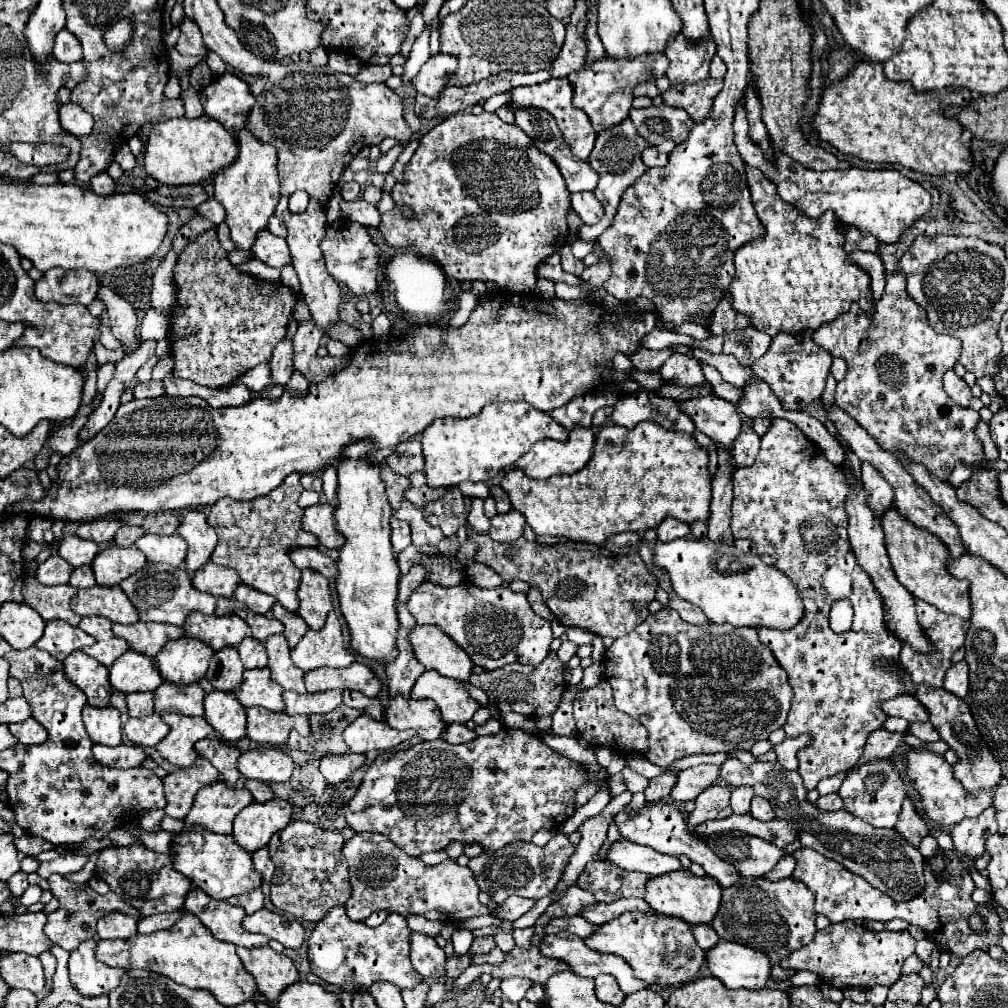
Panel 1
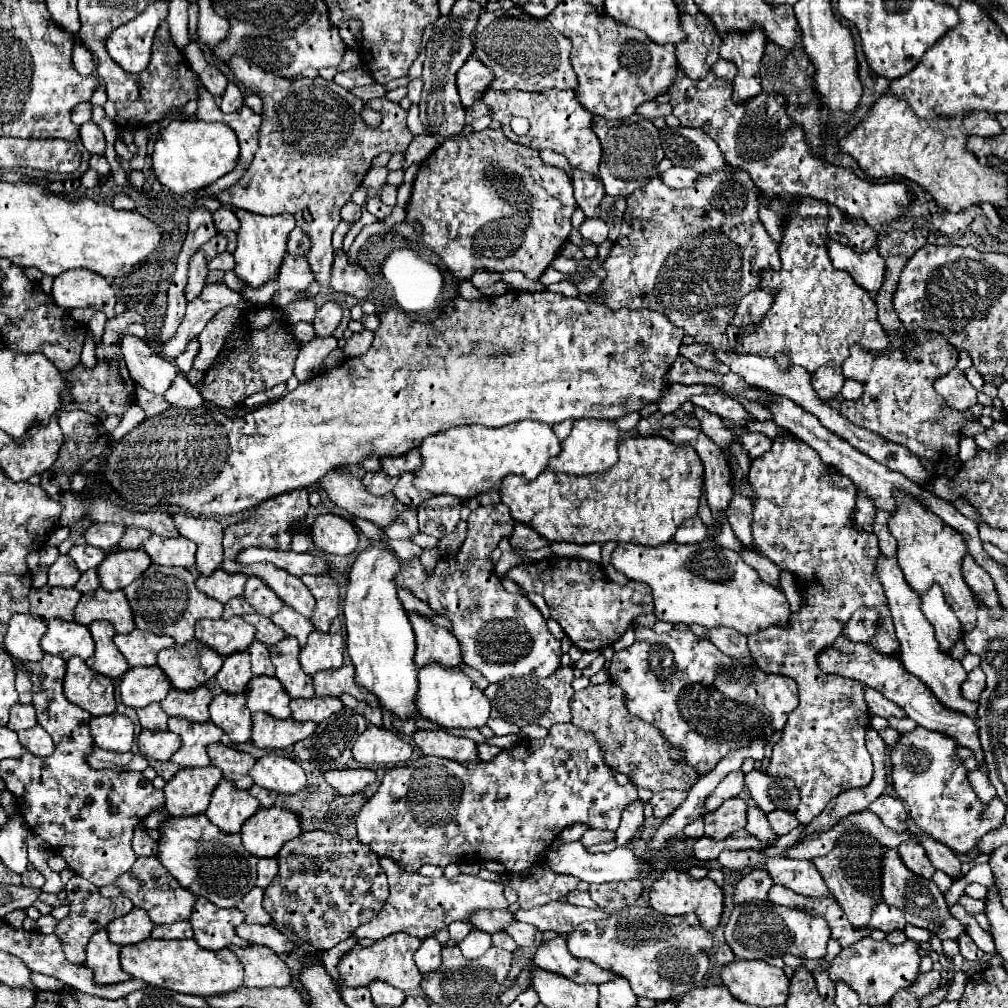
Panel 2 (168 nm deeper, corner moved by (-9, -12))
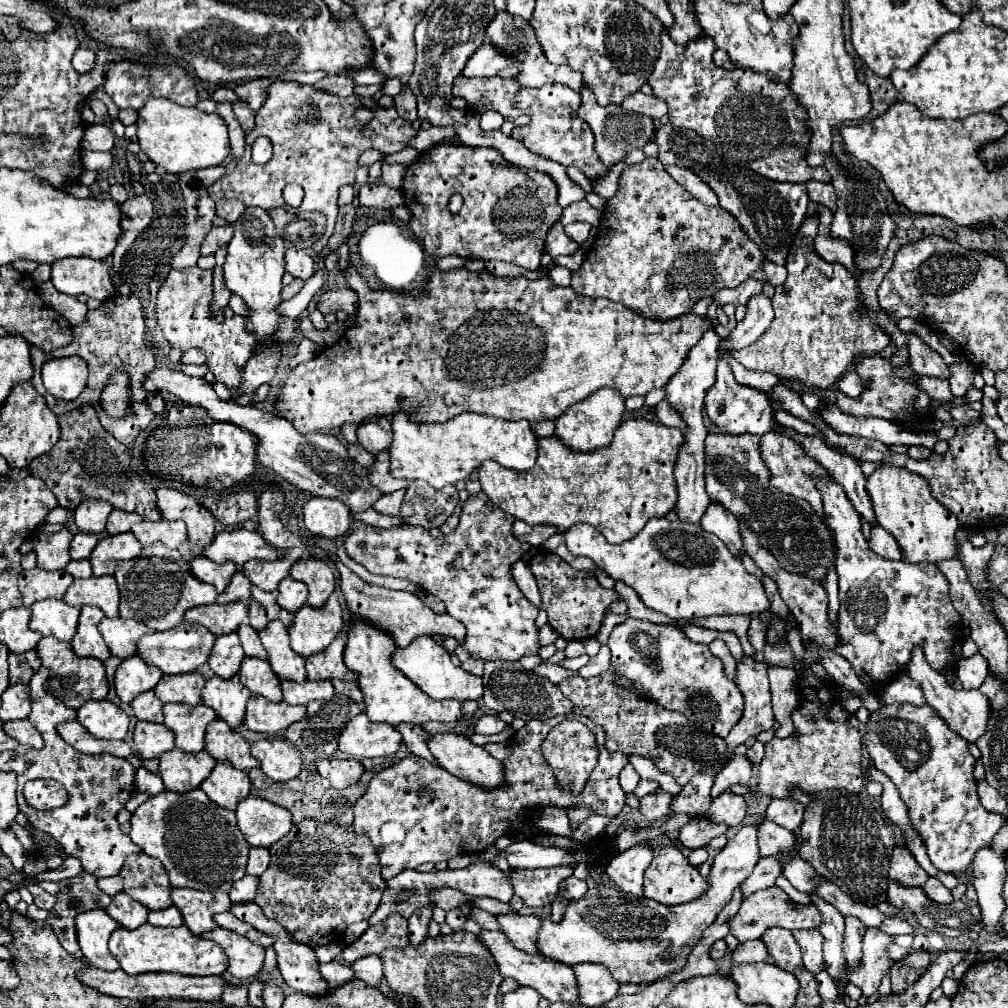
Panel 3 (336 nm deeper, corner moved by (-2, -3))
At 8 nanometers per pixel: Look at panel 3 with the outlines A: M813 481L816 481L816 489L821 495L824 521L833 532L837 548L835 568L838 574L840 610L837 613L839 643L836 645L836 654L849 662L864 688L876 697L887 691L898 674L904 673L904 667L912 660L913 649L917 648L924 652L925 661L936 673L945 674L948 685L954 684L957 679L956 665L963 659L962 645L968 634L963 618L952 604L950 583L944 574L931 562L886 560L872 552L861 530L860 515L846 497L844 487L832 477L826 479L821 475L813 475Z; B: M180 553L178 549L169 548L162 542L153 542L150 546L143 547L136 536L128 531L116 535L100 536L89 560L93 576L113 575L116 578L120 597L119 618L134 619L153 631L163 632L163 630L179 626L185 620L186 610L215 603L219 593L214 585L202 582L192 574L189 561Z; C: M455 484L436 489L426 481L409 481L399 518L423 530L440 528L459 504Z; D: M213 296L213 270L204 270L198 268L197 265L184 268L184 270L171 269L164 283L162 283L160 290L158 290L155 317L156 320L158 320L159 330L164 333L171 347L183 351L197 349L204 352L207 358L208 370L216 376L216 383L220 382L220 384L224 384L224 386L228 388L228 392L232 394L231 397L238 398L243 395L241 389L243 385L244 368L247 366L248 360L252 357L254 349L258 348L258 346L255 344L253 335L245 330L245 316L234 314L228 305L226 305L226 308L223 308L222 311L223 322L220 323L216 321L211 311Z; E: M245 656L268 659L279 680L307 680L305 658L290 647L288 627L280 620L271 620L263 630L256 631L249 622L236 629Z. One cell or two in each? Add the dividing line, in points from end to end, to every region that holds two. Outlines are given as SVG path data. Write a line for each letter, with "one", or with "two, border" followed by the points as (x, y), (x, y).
A: one
B: two, border (143, 547), (133, 557), (119, 560), (115, 565), (113, 575)
C: one
D: one
E: two, border (259, 631), (259, 640), (267, 658)

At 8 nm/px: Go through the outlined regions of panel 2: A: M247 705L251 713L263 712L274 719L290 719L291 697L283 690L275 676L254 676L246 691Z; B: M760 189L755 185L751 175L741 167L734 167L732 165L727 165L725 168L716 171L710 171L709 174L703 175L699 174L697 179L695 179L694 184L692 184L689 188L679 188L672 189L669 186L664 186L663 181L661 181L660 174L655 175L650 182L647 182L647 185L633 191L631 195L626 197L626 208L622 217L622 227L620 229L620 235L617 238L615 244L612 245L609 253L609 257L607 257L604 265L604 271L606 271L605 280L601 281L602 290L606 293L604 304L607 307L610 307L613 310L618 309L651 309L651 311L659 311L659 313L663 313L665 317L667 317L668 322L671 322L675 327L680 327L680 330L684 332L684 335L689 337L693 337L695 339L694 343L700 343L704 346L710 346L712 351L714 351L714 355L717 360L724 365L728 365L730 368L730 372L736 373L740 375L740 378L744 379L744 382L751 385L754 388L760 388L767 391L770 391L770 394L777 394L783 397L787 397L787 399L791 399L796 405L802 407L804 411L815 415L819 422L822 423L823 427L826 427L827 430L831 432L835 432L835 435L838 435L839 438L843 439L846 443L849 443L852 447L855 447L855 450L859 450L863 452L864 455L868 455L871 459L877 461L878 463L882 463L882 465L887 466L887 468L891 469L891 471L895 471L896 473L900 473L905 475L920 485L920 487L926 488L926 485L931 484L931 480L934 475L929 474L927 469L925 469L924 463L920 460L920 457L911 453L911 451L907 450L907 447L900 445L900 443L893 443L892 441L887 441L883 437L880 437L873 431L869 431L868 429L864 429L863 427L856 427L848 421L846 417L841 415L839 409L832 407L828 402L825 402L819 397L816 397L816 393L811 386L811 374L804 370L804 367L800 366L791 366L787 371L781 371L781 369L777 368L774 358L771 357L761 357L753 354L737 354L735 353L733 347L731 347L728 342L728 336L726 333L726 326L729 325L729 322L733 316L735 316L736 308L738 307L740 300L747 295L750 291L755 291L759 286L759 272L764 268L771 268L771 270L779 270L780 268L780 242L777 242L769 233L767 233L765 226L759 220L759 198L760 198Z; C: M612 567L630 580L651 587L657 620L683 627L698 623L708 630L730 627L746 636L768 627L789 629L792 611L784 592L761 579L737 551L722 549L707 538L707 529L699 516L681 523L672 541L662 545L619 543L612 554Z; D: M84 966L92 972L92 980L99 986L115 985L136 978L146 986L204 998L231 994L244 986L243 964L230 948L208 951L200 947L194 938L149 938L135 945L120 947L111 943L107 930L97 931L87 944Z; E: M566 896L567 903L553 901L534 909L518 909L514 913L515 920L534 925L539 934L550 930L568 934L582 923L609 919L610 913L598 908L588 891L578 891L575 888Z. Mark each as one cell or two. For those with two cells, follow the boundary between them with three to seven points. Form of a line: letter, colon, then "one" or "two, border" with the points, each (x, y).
A: one
B: one
C: two, border (706, 536), (703, 540), (692, 543), (674, 542), (672, 539)
D: two, border (120, 947), (120, 966), (132, 977)
E: two, border (567, 903), (582, 906), (597, 908)

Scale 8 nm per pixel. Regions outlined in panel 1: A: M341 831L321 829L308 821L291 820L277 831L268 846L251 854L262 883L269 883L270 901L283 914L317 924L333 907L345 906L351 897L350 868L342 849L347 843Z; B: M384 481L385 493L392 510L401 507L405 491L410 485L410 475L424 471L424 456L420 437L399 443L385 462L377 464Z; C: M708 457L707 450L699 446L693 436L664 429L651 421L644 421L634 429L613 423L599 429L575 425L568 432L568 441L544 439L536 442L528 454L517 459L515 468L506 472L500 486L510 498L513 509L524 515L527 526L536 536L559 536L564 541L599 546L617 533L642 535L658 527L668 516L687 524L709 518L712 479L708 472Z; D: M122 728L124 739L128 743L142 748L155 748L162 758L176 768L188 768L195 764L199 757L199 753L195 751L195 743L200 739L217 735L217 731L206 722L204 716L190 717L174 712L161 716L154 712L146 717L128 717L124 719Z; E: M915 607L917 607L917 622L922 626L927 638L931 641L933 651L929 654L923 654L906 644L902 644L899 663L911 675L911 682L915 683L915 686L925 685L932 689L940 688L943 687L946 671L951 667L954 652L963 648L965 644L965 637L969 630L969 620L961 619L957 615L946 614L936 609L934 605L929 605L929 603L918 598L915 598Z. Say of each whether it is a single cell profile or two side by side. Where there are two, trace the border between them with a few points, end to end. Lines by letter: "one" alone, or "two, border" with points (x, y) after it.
A: two, border (267, 846), (269, 858), (274, 865), (273, 875), (269, 883)
B: two, border (385, 462), (395, 473), (408, 478)
C: two, border (596, 429), (591, 457), (574, 472), (535, 479), (528, 477), (518, 467), (515, 468)
D: two, border (161, 715), (161, 718), (168, 727), (168, 732), (155, 747)
E: one

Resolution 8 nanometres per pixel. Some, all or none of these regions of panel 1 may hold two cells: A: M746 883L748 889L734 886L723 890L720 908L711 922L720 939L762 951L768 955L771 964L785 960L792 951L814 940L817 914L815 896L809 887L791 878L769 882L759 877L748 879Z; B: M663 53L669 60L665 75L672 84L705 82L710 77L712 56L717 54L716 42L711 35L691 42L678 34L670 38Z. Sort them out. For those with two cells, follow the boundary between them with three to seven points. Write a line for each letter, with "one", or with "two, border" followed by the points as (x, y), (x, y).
A: one
B: one

